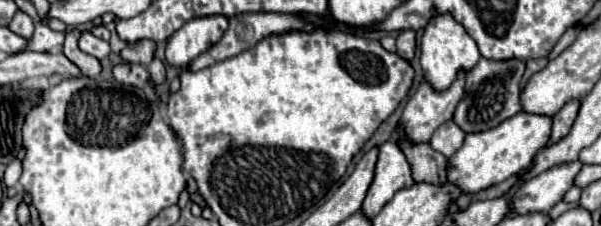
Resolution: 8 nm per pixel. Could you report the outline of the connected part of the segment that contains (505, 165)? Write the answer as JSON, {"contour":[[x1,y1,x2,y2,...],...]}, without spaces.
{"contour":[[520,111,492,131,480,131,480,135,466,135,464,145,448,159,448,163,452,165,452,169,448,171,448,181,460,185,464,193,476,193,490,185,502,183,512,175,518,175,524,167,532,163,536,151,540,151,540,147,548,143,550,129,552,117]]}

